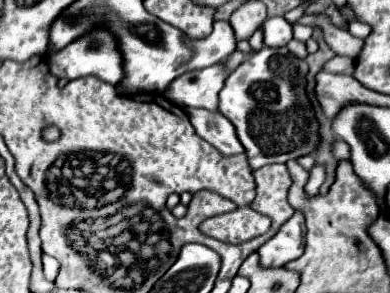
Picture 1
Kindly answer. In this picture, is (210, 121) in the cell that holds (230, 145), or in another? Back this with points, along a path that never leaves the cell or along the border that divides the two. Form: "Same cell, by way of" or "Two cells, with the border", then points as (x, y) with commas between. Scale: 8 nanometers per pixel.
Same cell, by way of (223, 126)

